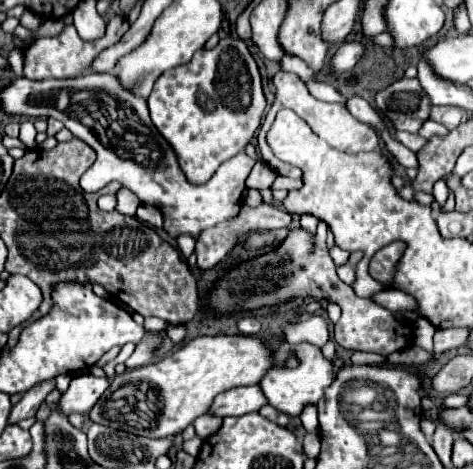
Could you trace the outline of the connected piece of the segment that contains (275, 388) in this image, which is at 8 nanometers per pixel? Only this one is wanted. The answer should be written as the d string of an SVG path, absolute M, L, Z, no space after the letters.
M283 341L283 345L279 345L277 357L283 359L285 355L297 353L297 357L301 359L301 365L295 369L287 369L287 367L273 367L261 381L261 389L269 399L269 405L273 405L275 409L291 415L291 417L299 417L303 413L303 409L307 405L317 405L319 399L323 397L323 391L327 385L333 383L333 365L331 361L327 361L321 353L319 347L309 345L309 343L301 343L301 345L291 345L287 341Z

